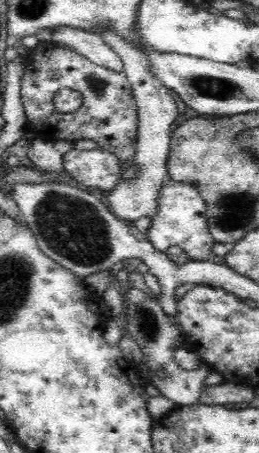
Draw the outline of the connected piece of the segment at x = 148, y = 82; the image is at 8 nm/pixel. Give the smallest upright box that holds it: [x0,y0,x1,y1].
[98,25,178,221]

